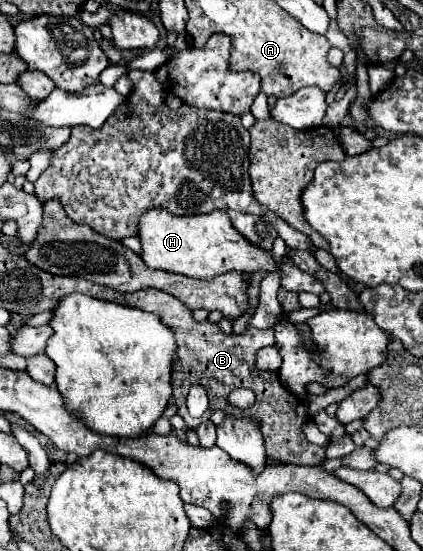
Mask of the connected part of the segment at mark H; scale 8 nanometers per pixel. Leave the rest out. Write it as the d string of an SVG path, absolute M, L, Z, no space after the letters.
M149 210L143 214L139 224L139 240L141 240L141 258L149 268L183 274L189 278L215 278L219 274L237 270L237 272L279 272L281 274L281 286L291 292L311 292L311 294L323 294L325 288L321 282L317 282L311 274L305 274L293 266L293 262L283 256L281 262L275 262L269 250L261 250L259 246L253 246L241 238L241 234L233 228L229 222L227 212L215 210L211 214L201 216L173 216L167 210Z

